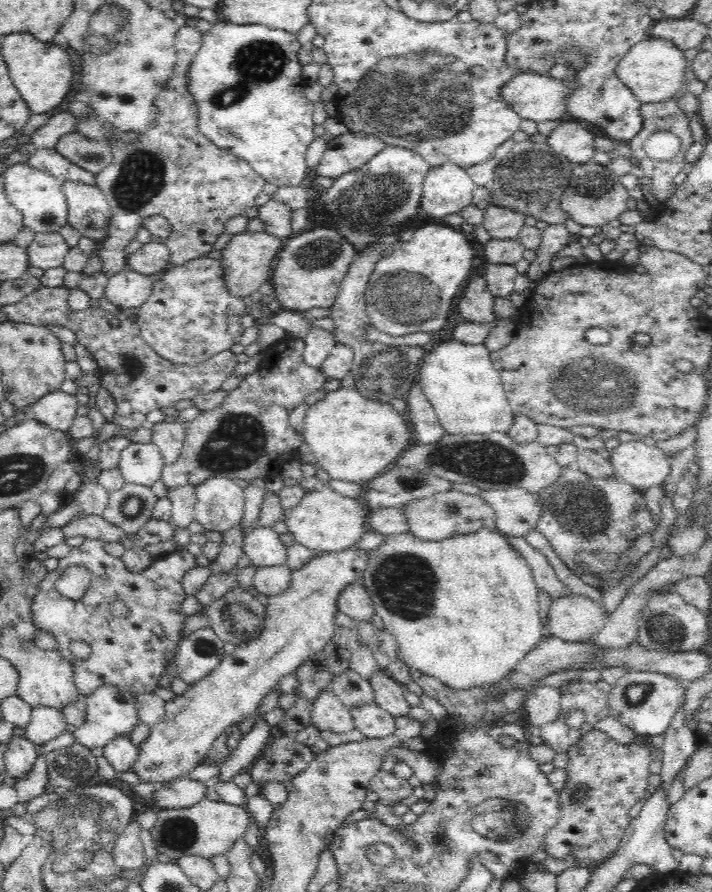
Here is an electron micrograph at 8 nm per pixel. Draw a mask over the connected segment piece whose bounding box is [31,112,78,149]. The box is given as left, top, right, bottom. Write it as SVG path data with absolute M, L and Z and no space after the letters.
M61 112L51 117L45 125L38 127L31 136L36 148L54 148L65 134L73 132L78 116L71 112Z

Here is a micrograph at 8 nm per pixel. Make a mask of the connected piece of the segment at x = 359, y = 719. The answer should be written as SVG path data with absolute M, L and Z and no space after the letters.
M376 702L351 709L351 715L355 728L370 739L387 738L396 728L395 717L378 706Z

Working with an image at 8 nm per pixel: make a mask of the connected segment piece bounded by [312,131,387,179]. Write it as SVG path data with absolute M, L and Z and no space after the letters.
M348 131L334 138L327 137L326 148L320 164L312 176L338 178L346 172L354 172L382 152L387 144L376 135Z

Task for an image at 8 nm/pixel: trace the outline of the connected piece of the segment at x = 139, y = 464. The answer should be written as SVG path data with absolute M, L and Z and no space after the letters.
M131 442L120 452L118 462L126 482L150 487L160 480L165 465L160 449L152 442Z

